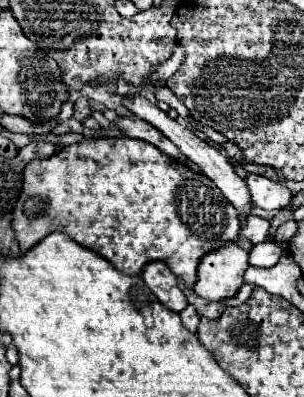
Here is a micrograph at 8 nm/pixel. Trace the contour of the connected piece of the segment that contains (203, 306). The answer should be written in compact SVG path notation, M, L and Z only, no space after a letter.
M181 287L181 289L185 291L189 303L195 305L195 309L197 309L197 313L201 317L217 319L225 311L225 307L227 307L227 301L205 301L203 297L197 297L197 293L193 289L187 289L187 287Z

